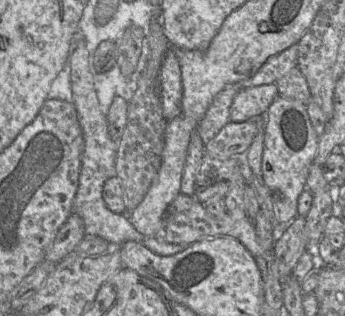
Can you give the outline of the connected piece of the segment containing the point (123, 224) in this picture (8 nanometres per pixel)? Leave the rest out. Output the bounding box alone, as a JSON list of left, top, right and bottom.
[69,37,190,256]

